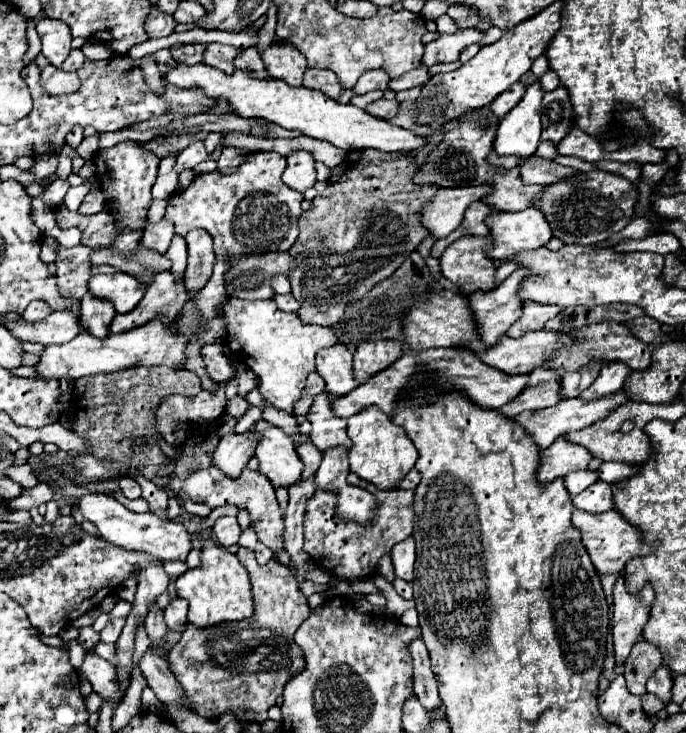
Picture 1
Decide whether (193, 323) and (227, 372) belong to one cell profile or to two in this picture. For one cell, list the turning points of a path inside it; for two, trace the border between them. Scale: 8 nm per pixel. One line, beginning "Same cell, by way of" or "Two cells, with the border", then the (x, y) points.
Two cells, with the border (223, 342), (218, 341), (214, 344), (207, 344), (200, 349), (205, 368), (211, 380), (223, 384)

